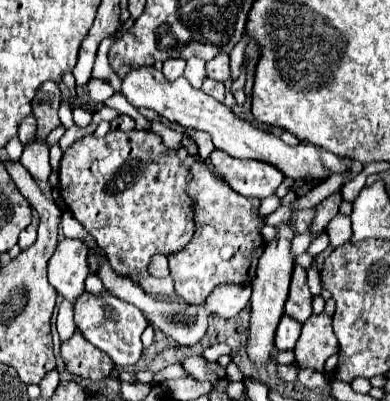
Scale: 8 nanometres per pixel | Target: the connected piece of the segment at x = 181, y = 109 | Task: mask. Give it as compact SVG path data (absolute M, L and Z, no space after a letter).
M154 66L130 68L124 74L124 78L122 78L120 92L136 108L148 108L148 110L158 112L162 118L166 118L170 122L208 132L212 136L214 146L224 150L224 152L228 152L230 156L264 160L268 164L274 164L286 176L292 176L296 180L298 178L308 178L308 180L320 180L322 182L324 178L330 176L330 172L322 166L322 160L320 160L320 156L318 156L318 152L316 152L316 148L312 144L306 144L306 142L302 142L298 146L284 144L276 134L264 132L260 128L254 128L246 120L238 118L232 110L228 110L222 102L214 100L212 96L204 94L202 90L192 88L190 82L184 76L174 80L174 82L170 82L162 74L162 70L156 70Z

